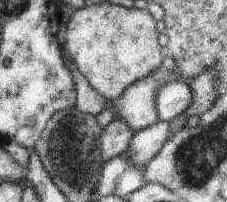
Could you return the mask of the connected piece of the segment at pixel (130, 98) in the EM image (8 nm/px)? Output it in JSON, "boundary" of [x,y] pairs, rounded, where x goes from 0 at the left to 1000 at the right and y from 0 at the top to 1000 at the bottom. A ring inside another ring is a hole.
{"boundary":[[[705,332],[692,356],[595,401],[533,460],[524,490],[480,515],[515,559],[507,589],[533,589],[586,653],[687,619],[692,450],[705,426],[784,391],[797,391],[784,356]]]}

